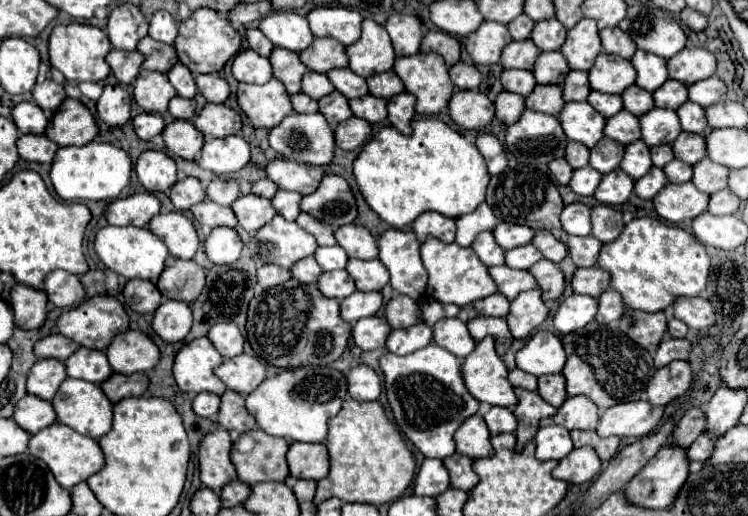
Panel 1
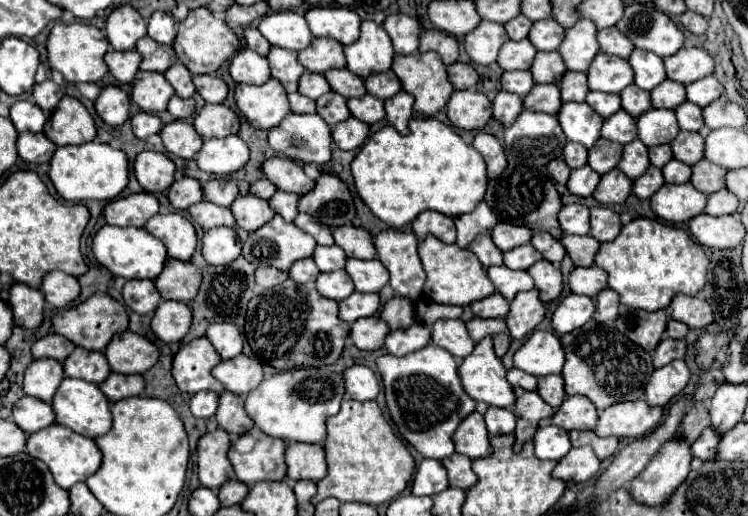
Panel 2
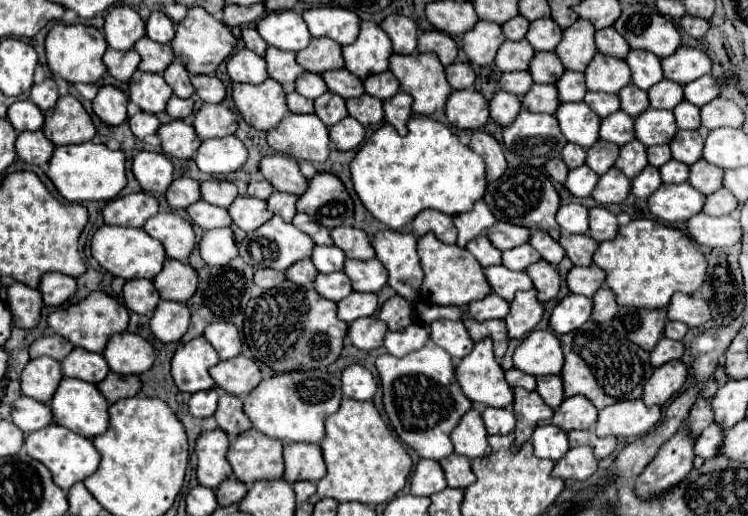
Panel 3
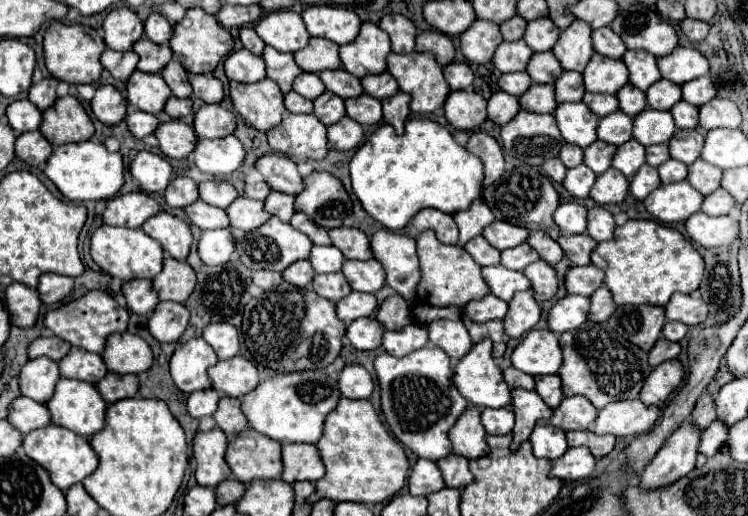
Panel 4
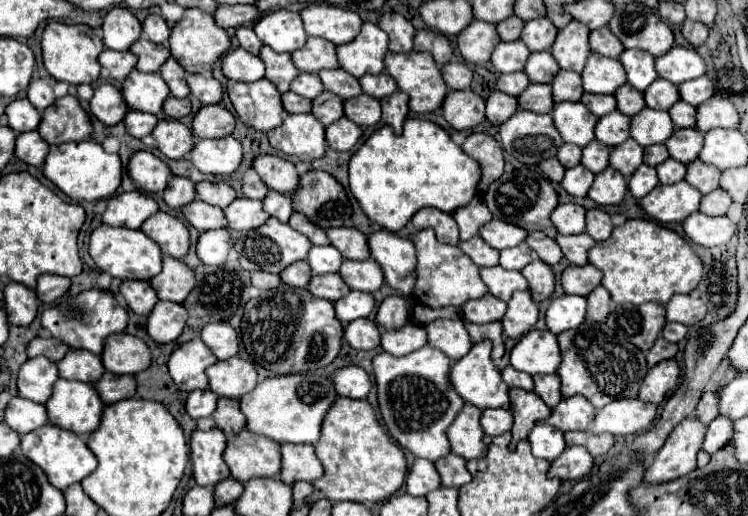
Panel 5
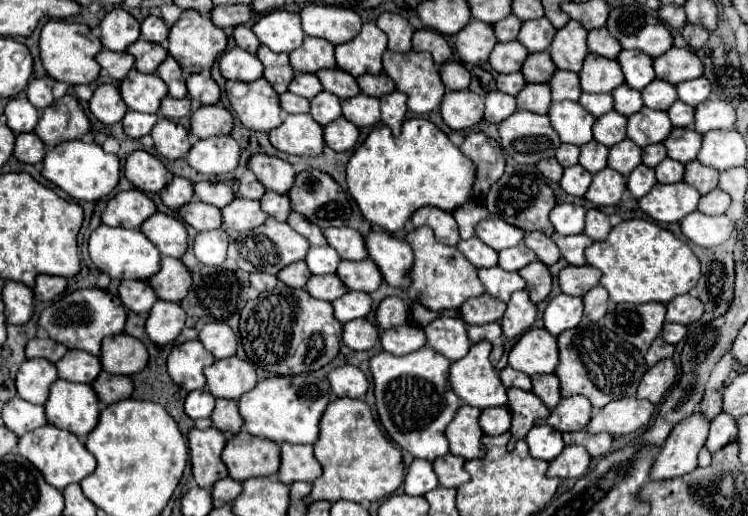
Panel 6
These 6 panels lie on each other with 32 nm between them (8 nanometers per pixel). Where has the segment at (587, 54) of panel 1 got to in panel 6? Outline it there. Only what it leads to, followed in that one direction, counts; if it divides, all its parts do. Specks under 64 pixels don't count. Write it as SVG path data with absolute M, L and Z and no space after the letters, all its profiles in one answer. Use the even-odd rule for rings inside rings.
M570 20L564 28L556 32L550 46L550 56L560 70L580 72L582 62L588 54L586 36L588 36L588 30L576 20Z

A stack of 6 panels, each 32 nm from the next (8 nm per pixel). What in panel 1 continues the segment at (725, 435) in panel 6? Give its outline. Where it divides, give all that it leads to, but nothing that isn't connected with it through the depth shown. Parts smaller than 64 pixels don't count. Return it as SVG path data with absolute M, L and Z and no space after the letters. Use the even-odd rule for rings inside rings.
M700 434L700 438L698 440L694 440L690 446L688 446L688 450L686 450L686 454L688 454L688 460L692 462L692 460L700 460L700 462L704 462L710 454L712 454L712 436L702 436Z

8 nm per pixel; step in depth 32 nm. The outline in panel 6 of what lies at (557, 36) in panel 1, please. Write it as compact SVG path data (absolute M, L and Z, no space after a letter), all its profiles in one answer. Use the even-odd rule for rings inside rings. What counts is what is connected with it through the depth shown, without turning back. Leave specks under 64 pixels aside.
M536 18L522 24L518 40L528 48L528 52L542 52L548 50L548 46L552 44L554 34L556 28L550 24L548 18Z

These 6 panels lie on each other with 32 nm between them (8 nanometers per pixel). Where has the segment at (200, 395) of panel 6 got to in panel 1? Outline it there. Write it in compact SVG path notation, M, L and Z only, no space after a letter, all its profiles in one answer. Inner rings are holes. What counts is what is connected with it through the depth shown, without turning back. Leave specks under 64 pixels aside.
M200 392L194 402L192 402L192 408L198 416L202 418L210 418L214 420L216 414L218 414L218 408L220 408L220 396L212 394L212 392Z

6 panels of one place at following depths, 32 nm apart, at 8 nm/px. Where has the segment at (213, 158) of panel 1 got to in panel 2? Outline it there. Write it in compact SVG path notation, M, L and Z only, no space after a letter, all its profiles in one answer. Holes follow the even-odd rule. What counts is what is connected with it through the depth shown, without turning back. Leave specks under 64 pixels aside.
M238 136L228 138L212 138L202 144L202 150L196 158L198 166L206 172L224 176L240 170L250 158L250 150L246 142Z

